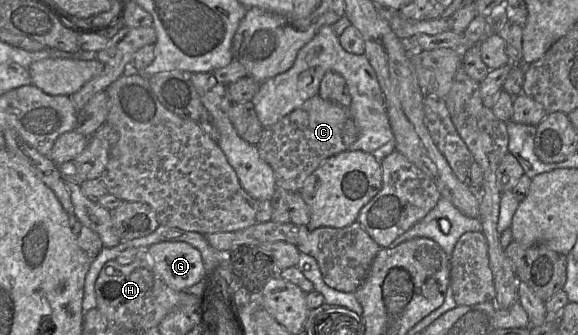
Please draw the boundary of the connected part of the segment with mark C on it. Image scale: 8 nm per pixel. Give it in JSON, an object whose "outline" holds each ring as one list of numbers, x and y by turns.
{"outline":[[317,94,276,124,264,128,256,146,261,157,272,168,277,187,289,192,299,192,308,176,324,160,346,151,358,135,359,130,348,108]]}

